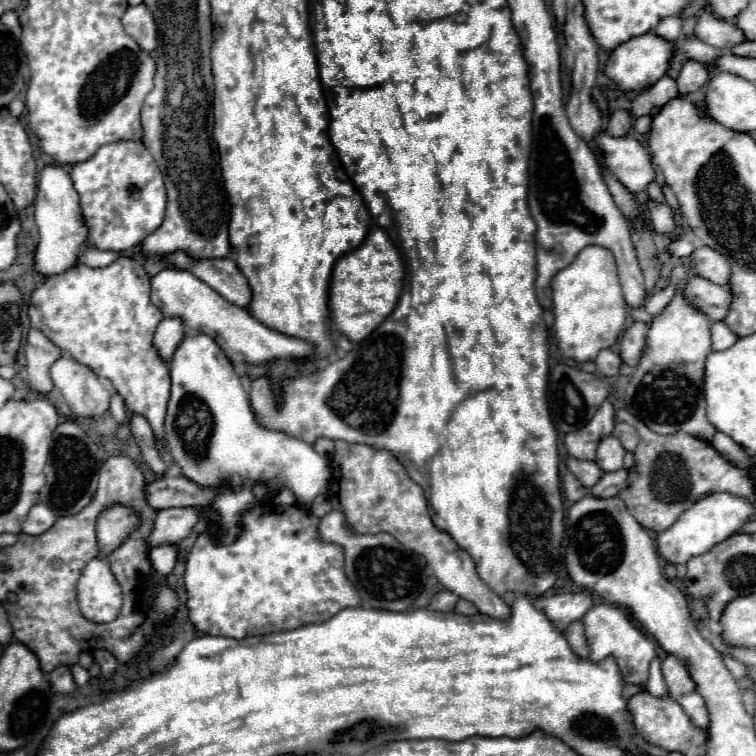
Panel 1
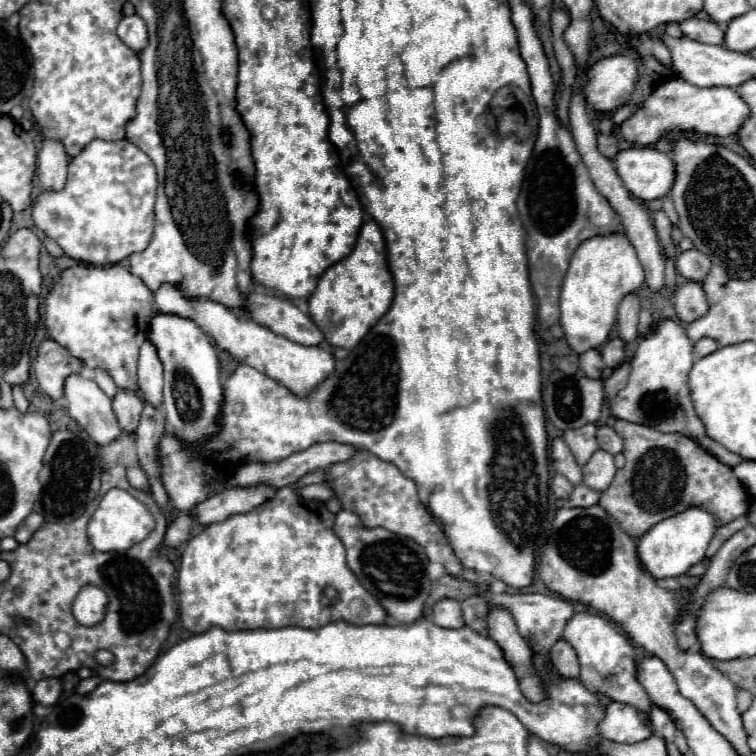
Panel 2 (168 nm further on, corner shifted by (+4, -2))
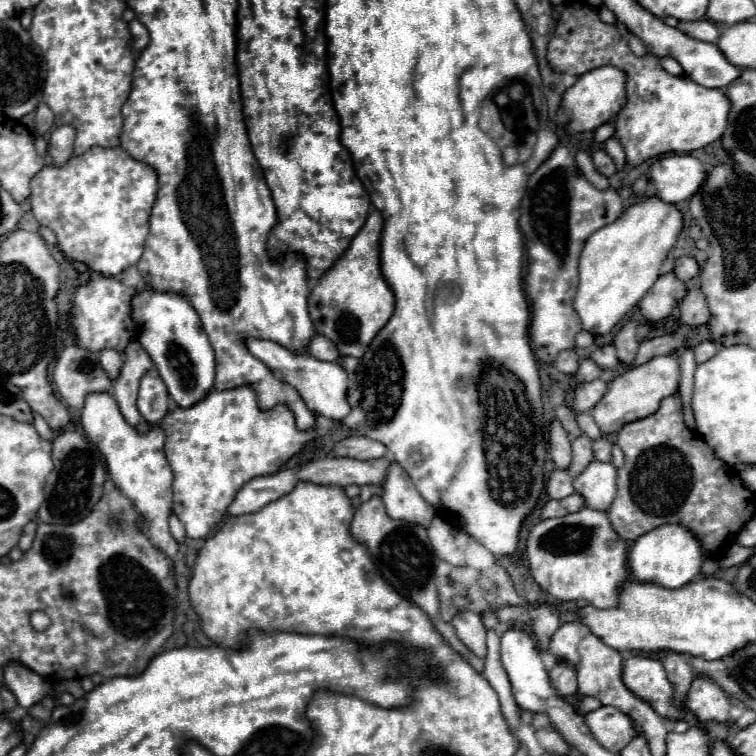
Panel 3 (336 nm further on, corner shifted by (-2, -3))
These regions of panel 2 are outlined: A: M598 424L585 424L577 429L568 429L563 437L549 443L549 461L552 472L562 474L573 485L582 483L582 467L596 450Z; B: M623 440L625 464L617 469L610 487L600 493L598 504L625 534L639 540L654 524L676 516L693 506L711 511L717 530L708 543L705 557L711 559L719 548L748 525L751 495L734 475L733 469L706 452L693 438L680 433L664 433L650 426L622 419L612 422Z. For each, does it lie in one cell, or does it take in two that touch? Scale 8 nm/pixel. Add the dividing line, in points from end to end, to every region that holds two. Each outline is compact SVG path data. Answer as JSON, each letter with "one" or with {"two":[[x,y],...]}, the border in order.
{"A":{"two":[[563,437],[574,460],[580,466]]},"B":{"two":[[746,515],[740,515],[736,519],[717,527]]}}

